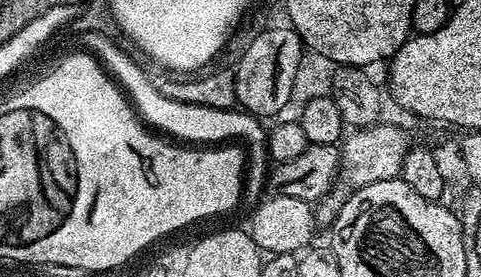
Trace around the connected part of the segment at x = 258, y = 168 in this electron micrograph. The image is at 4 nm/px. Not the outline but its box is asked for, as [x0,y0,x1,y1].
[86,32,268,206]

